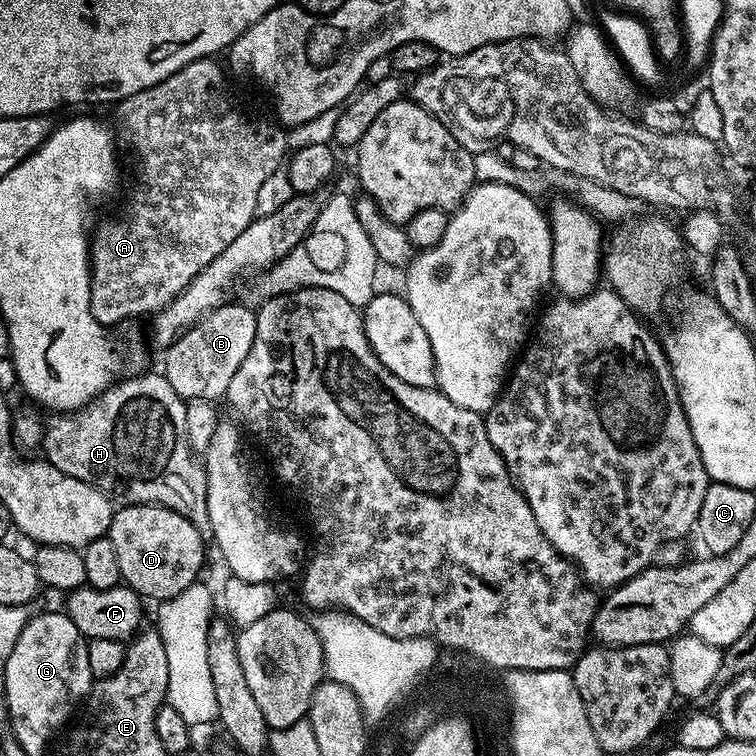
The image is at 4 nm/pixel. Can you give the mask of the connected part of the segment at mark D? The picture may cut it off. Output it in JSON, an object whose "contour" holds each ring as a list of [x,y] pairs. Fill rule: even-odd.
{"contour":[[[126,504],[113,511],[107,536],[110,542],[114,542],[114,551],[118,553],[120,579],[127,587],[133,588],[137,596],[149,596],[153,602],[169,600],[174,594],[182,594],[186,586],[197,583],[199,576],[196,575],[204,564],[205,537],[189,520],[182,518],[182,514],[157,504]]]}

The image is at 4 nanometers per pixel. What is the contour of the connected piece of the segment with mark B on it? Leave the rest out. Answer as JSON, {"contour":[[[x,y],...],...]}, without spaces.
{"contour":[[[229,302],[202,317],[193,328],[186,329],[163,353],[162,374],[174,386],[184,401],[210,400],[227,397],[228,387],[238,366],[250,354],[250,342],[254,342],[256,314],[244,304]]]}

